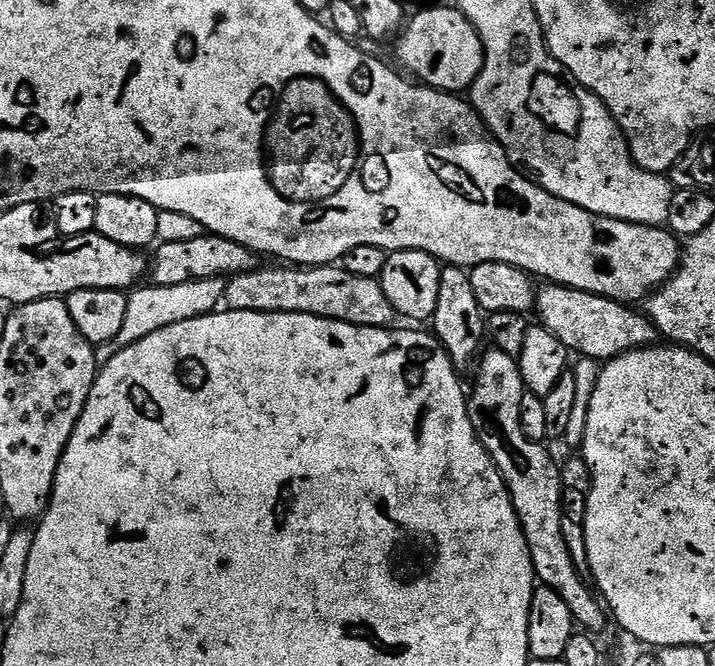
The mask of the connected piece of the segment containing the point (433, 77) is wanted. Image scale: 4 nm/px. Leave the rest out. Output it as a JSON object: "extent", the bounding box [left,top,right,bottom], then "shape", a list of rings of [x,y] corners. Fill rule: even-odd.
{"extent":[395,6,484,93],"shape":[[[449,6],[449,8],[428,8],[425,12],[418,13],[411,20],[412,17],[403,25],[402,31],[395,41],[395,44],[397,43],[396,56],[400,59],[401,64],[399,64],[399,67],[405,73],[413,72],[413,74],[408,74],[415,77],[421,85],[437,88],[440,92],[467,93],[471,89],[473,82],[480,77],[480,71],[484,65],[484,47],[472,23],[455,6]]]}

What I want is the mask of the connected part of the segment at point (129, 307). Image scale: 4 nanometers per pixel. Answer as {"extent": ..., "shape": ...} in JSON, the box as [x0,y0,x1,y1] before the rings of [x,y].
{"extent":[96,279,226,361],"shape":[[[218,279],[203,280],[202,282],[182,282],[182,286],[158,286],[157,284],[149,283],[147,285],[148,288],[144,287],[133,287],[127,293],[126,318],[122,321],[122,330],[118,330],[118,334],[110,342],[106,342],[96,348],[97,361],[106,361],[114,354],[118,354],[126,346],[130,346],[134,342],[142,342],[142,338],[150,338],[150,334],[154,334],[154,330],[166,330],[166,326],[174,326],[176,322],[186,322],[190,318],[208,316],[211,312],[217,311],[224,300],[226,284],[223,279]]]}

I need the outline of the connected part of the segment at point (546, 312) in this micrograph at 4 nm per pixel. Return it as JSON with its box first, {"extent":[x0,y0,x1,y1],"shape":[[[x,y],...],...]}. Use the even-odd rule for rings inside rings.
{"extent":[534,284,658,362],"shape":[[[548,284],[544,289],[537,291],[534,305],[534,316],[537,316],[539,327],[545,328],[566,346],[569,353],[577,357],[594,360],[597,362],[607,362],[618,358],[627,352],[637,352],[639,348],[650,348],[657,343],[658,333],[655,324],[648,319],[647,315],[640,316],[635,311],[635,307],[627,304],[620,304],[617,300],[607,300],[605,296],[595,296],[582,290],[564,288],[561,284]]]}

